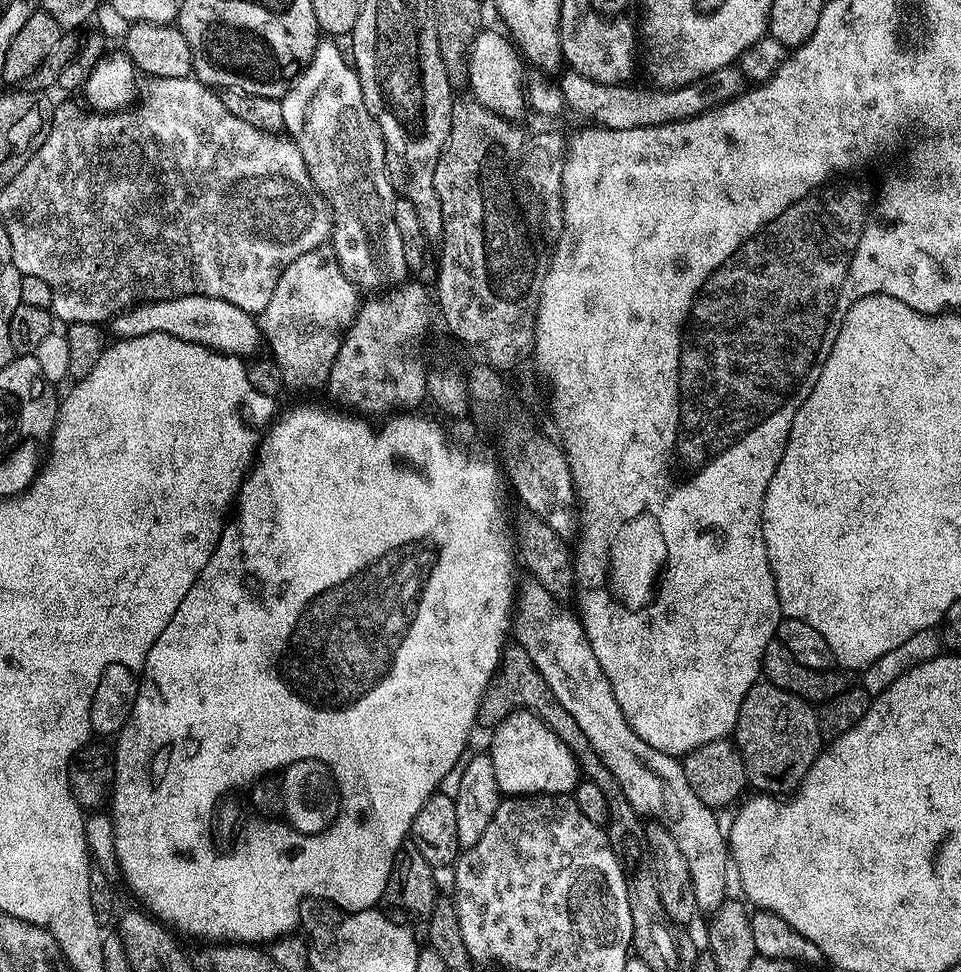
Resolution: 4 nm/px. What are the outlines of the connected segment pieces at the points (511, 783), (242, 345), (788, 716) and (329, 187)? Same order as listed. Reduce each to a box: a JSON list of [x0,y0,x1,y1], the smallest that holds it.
[[490,710,576,796],[110,296,262,358],[734,682,822,798],[282,43,408,290]]

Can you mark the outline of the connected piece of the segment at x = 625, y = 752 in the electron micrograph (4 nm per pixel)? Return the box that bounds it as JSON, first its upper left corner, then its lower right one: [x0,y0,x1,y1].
[514,582,730,914]

